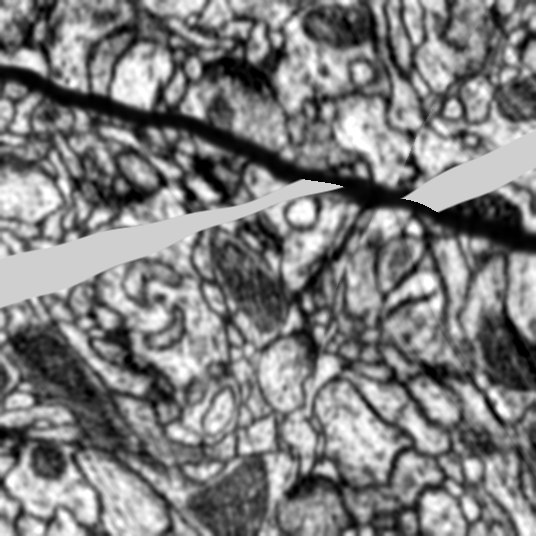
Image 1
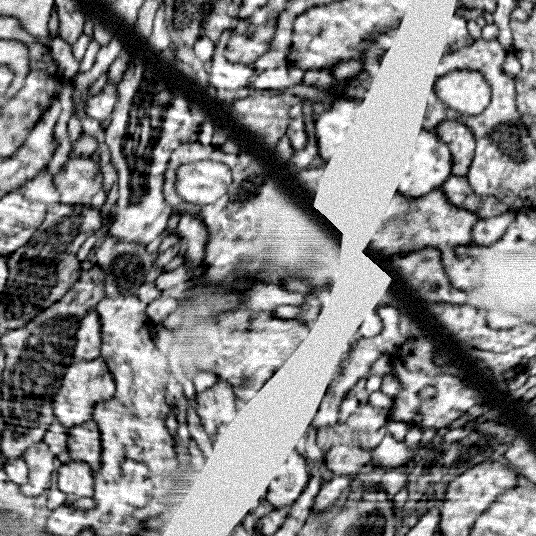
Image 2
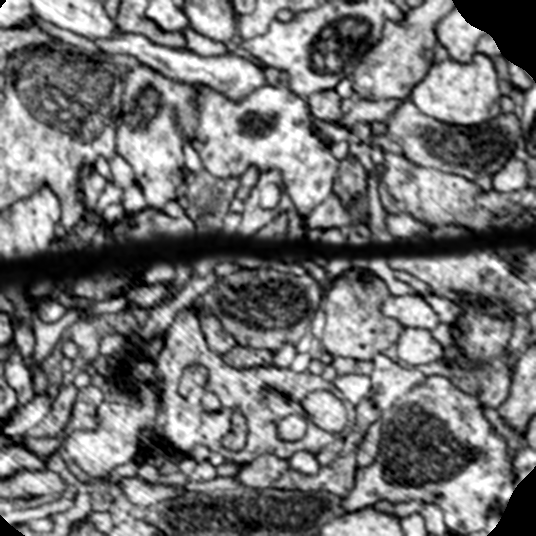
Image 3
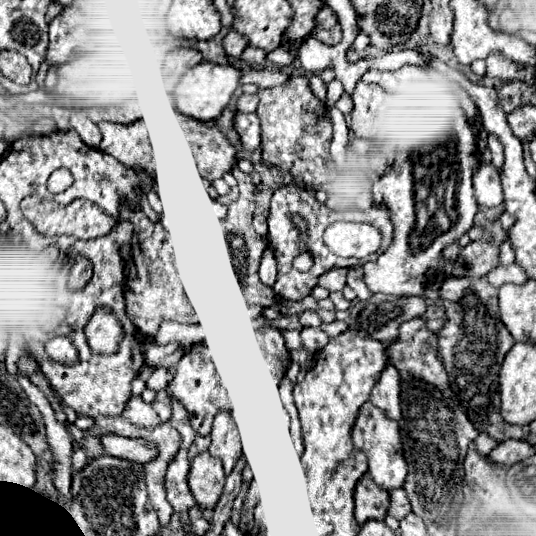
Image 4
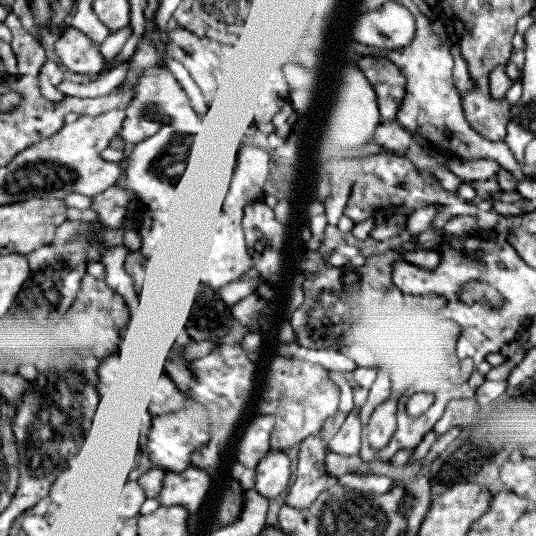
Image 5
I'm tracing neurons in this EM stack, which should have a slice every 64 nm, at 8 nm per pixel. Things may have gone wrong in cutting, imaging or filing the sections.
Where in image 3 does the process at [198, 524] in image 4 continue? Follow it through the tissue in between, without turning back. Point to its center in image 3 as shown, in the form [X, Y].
[436, 445]

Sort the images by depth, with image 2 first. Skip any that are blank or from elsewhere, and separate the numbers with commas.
2, 4, 5, 3, 1

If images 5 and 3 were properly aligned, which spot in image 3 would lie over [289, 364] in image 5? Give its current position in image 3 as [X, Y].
[333, 295]

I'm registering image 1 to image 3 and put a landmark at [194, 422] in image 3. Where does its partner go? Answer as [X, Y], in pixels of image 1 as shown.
[125, 300]

